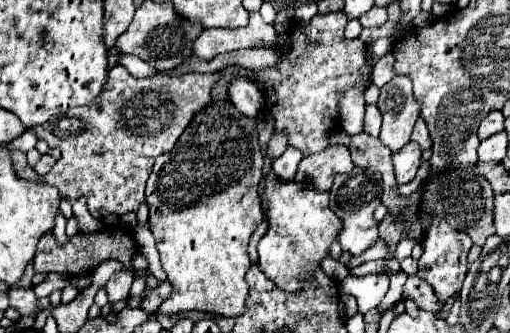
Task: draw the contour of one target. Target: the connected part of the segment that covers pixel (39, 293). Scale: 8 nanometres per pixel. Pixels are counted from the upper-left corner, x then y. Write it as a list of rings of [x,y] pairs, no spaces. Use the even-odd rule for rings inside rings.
[[[48,273],[46,279],[33,286],[33,291],[38,299],[48,297],[55,290],[62,290],[69,284],[69,279],[59,273]]]

